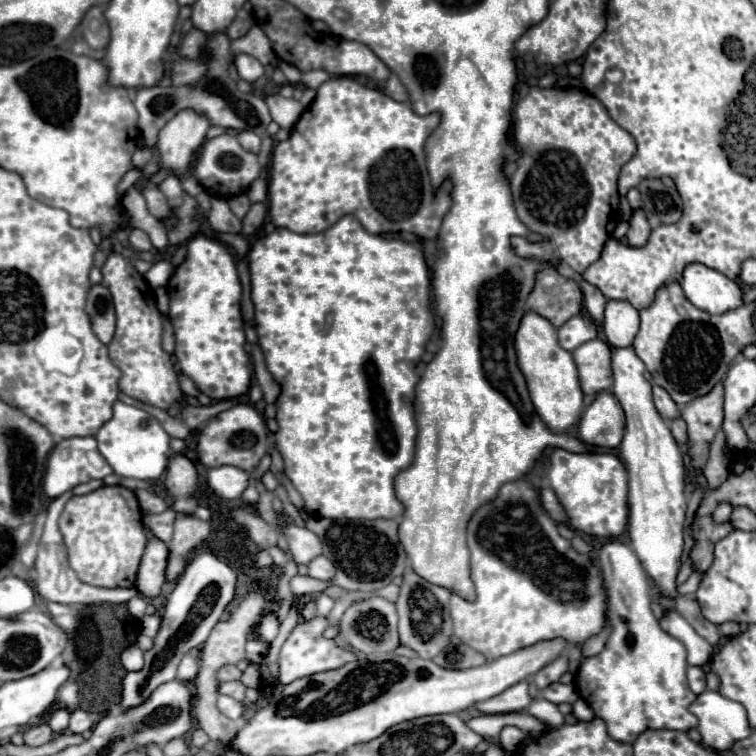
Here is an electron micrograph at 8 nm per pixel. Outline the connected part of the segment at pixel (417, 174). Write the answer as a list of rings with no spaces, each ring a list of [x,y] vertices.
[[[331,77],[329,81],[325,81],[317,89],[315,101],[305,109],[305,113],[301,115],[301,119],[295,123],[289,139],[277,143],[275,149],[273,149],[273,157],[271,157],[271,179],[269,179],[269,217],[271,217],[271,223],[275,227],[285,227],[285,229],[295,231],[295,233],[319,233],[319,231],[325,231],[327,227],[331,227],[343,215],[355,215],[359,219],[359,223],[369,233],[373,233],[373,235],[411,231],[411,233],[415,233],[415,235],[419,235],[423,239],[435,239],[439,235],[443,217],[447,215],[447,211],[451,207],[451,189],[453,189],[451,179],[445,179],[441,183],[441,187],[435,189],[431,185],[431,179],[429,179],[429,173],[427,173],[427,165],[425,165],[425,141],[437,129],[439,123],[441,123],[441,115],[439,113],[417,115],[411,109],[409,103],[395,101],[389,95],[385,95],[385,93],[381,93],[377,89],[369,89],[369,87],[357,83],[351,77]]]

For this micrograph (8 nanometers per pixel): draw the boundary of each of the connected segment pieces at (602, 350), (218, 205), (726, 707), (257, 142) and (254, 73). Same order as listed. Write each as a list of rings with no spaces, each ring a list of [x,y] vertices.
[[[593,339],[591,343],[583,343],[583,347],[573,351],[573,359],[583,393],[593,395],[611,389],[611,347],[605,341]]]
[[[213,197],[207,221],[215,233],[241,233],[241,219],[233,215],[225,199]]]
[[[703,691],[697,695],[689,711],[699,719],[697,729],[703,745],[715,751],[725,751],[733,741],[751,735],[743,705],[723,697],[717,691]]]
[[[241,131],[237,135],[237,139],[243,145],[243,149],[247,149],[247,151],[251,151],[251,153],[259,153],[261,151],[261,137],[259,135],[255,135],[251,131]]]
[[[245,53],[233,55],[233,65],[237,67],[239,77],[249,83],[253,83],[255,79],[259,79],[263,75],[263,65],[251,55],[245,55]]]

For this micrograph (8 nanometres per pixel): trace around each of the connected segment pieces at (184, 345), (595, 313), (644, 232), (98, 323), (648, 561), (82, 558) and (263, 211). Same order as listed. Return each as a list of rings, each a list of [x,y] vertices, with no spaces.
[[[195,235],[187,241],[187,257],[169,279],[169,319],[175,329],[175,357],[179,369],[191,377],[199,391],[221,401],[249,391],[251,361],[245,351],[241,319],[241,283],[235,259],[219,240]]]
[[[593,285],[593,295],[583,295],[583,297],[585,297],[585,311],[587,311],[587,315],[589,315],[597,325],[603,325],[607,297],[605,297],[595,285]]]
[[[641,207],[639,209],[633,209],[633,215],[629,219],[629,231],[627,231],[629,245],[643,247],[647,243],[647,239],[649,239],[649,233],[651,233],[651,227],[647,223],[645,211]]]
[[[93,285],[89,289],[85,311],[99,341],[109,343],[115,333],[115,309],[111,303],[111,293],[105,285]]]
[[[633,347],[627,349],[613,349],[613,395],[619,399],[627,425],[625,425],[625,435],[619,445],[621,459],[627,467],[629,473],[629,537],[631,545],[641,559],[641,565],[645,573],[657,583],[657,587],[663,591],[663,595],[675,595],[677,585],[675,577],[681,567],[679,559],[683,555],[683,525],[685,525],[685,511],[687,511],[687,497],[685,497],[685,469],[683,469],[683,457],[679,451],[677,441],[673,439],[667,421],[657,413],[651,397],[651,383],[645,377],[645,367],[643,361],[635,355]]]
[[[103,485],[93,493],[71,497],[59,517],[59,529],[63,533],[63,539],[69,551],[69,565],[83,583],[89,583],[95,587],[135,587],[137,569],[139,569],[147,539],[143,533],[141,507],[133,491],[121,485],[115,485],[115,487]]]
[[[255,203],[251,205],[249,213],[243,219],[243,233],[245,235],[253,235],[261,229],[261,225],[265,223],[265,215],[267,215],[267,205],[265,203]]]

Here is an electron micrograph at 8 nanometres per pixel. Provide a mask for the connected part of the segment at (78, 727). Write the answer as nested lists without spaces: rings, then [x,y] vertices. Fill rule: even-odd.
[[[75,709],[73,713],[71,713],[71,721],[69,721],[69,731],[71,733],[83,733],[83,731],[87,731],[87,729],[93,729],[93,719],[91,719],[91,715],[87,713],[87,711],[83,711],[83,709]]]

